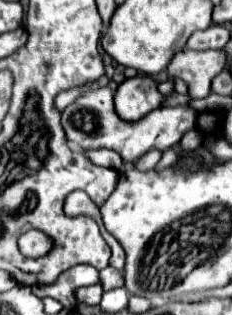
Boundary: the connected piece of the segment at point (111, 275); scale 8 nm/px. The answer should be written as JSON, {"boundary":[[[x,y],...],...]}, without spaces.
{"boundary":[[[111,266],[103,268],[101,270],[101,284],[105,290],[111,290],[111,288],[117,288],[117,286],[123,286],[123,274]]]}

